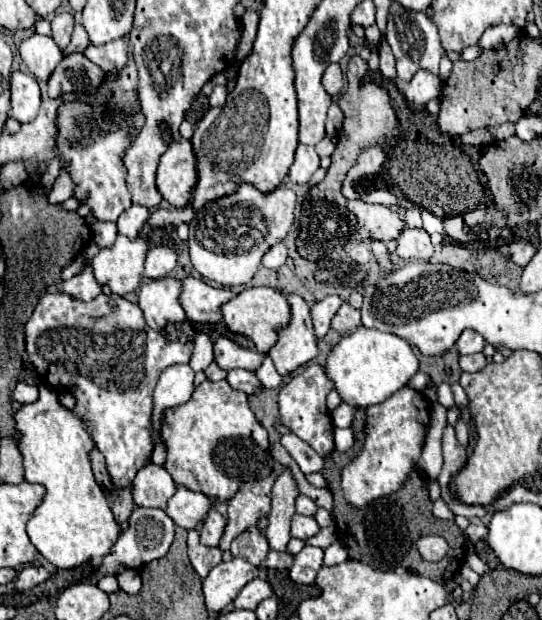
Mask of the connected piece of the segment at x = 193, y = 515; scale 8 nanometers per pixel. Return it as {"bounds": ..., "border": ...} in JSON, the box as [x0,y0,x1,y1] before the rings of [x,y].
{"bounds":[166,486,214,530],"border":[[[178,486],[176,494],[168,502],[166,512],[176,522],[176,526],[192,530],[198,526],[198,522],[204,522],[204,518],[212,508],[214,508],[214,498]]]}

